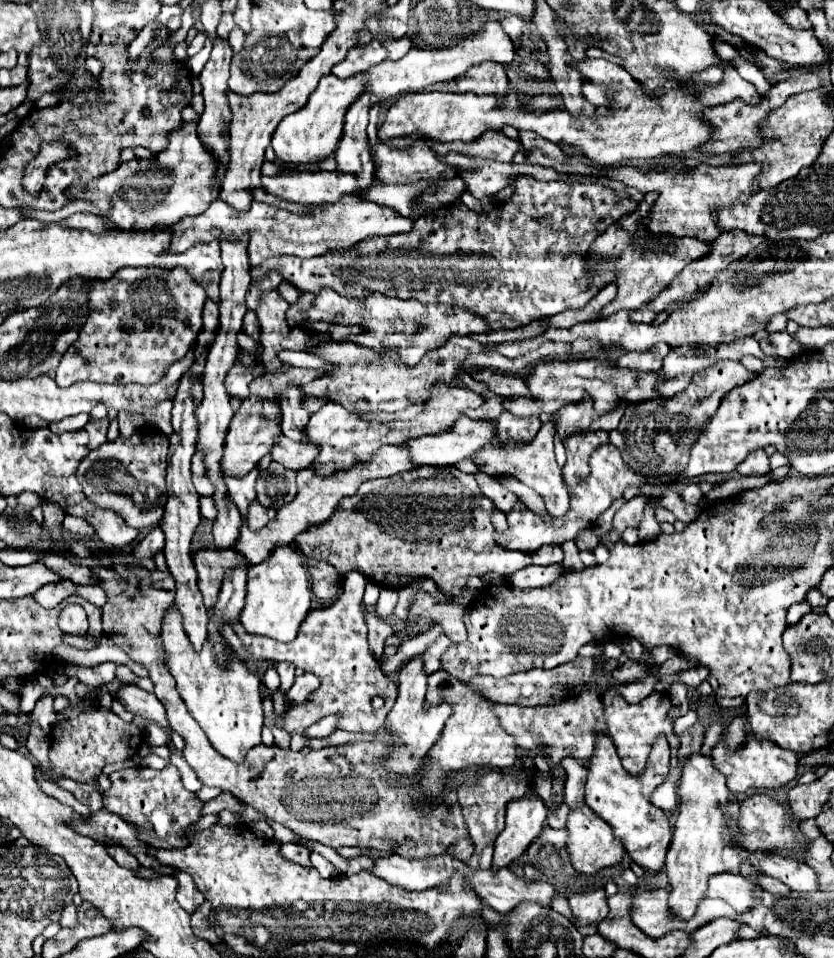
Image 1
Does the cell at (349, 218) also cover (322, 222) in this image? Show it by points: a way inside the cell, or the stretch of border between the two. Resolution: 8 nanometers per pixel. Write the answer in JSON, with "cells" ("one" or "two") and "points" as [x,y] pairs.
{"cells":"one","points":[[335,222]]}

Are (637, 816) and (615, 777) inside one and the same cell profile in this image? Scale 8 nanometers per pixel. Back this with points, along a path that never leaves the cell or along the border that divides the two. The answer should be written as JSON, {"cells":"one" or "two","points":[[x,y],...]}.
{"cells":"one","points":[[623,799]]}

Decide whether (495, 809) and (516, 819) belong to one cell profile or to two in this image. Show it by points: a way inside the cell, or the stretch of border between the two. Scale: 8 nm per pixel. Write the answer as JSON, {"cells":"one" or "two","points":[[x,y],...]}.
{"cells":"two","points":[[491,870],[495,839],[504,829],[508,800],[518,799],[520,796],[525,796],[533,790]]}

